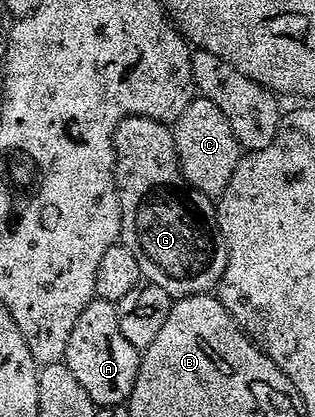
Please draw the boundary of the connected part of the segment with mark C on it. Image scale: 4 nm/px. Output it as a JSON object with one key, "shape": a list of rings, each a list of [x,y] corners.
{"shape":[[[196,97],[189,108],[185,108],[178,122],[174,123],[173,129],[179,163],[187,183],[202,194],[222,196],[225,188],[229,188],[229,180],[233,180],[233,172],[237,172],[241,157],[239,141],[237,136],[233,136],[233,128],[229,128],[229,120],[225,120],[225,112],[221,112],[217,104]]]}

